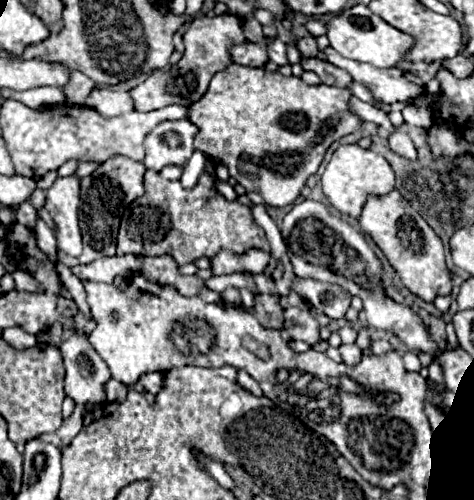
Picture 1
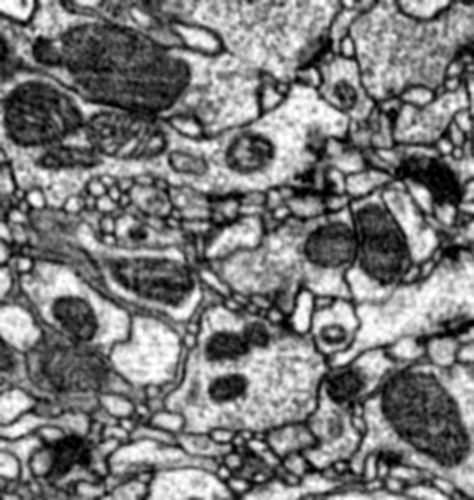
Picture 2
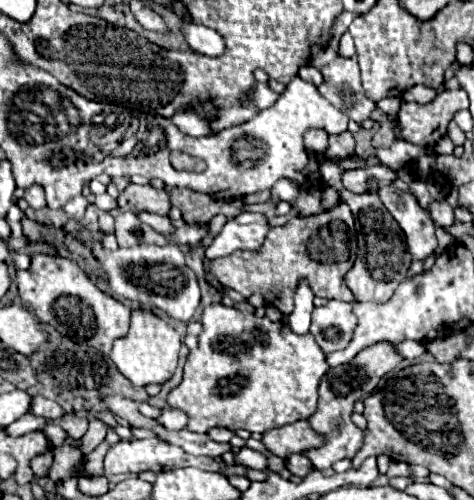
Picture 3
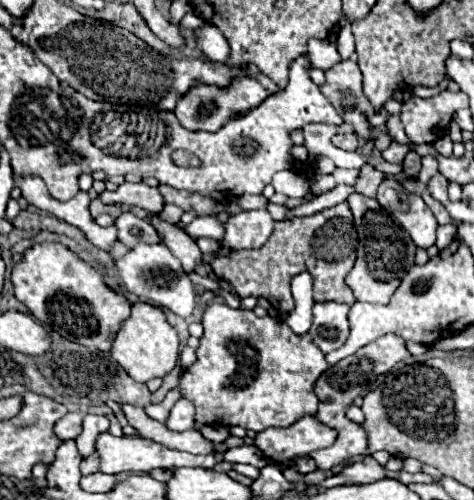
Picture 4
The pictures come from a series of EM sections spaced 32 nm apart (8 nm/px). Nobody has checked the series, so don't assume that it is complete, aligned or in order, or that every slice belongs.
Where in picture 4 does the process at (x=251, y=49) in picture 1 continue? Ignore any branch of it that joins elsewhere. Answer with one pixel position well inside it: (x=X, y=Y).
(x=278, y=445)

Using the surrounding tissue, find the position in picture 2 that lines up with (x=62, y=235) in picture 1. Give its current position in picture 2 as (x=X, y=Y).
(x=408, y=208)

